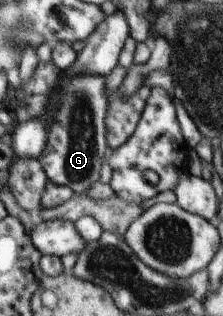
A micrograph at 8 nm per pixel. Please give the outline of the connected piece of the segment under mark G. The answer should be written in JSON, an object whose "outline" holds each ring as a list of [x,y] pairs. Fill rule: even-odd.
{"outline":[[[74,76],[64,80],[64,90],[58,114],[48,126],[48,140],[39,158],[46,176],[51,182],[68,186],[77,194],[87,193],[94,182],[100,180],[103,158],[106,154],[106,112],[115,95],[106,94],[106,80],[102,76]]]}

